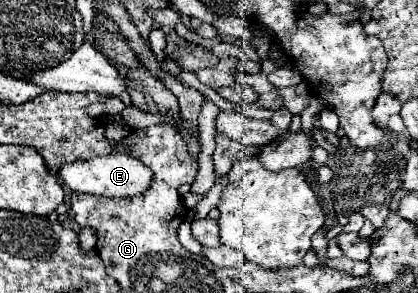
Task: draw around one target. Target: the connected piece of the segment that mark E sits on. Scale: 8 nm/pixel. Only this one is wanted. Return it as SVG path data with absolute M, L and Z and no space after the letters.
M112 153L106 157L94 157L94 159L84 159L84 161L74 161L66 163L58 175L62 177L64 185L68 185L74 191L90 193L90 195L106 195L106 197L132 197L140 195L142 191L148 189L152 181L152 171L134 159L132 155L122 155L122 153Z

